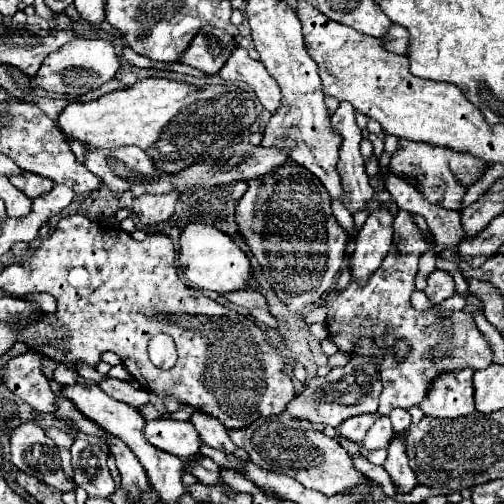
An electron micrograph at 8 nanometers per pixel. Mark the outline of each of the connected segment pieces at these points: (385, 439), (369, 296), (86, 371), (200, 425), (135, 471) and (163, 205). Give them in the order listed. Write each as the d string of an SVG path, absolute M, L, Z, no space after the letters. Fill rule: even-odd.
M381 417L377 423L371 425L371 429L367 431L367 437L363 439L363 447L367 451L373 449L387 449L393 437L393 429L389 423L389 417Z
M399 211L393 221L393 233L397 235L391 243L391 251L383 259L381 267L371 273L367 283L351 281L349 287L341 291L327 291L321 297L321 307L327 309L325 325L329 329L329 339L339 347L341 353L349 357L373 357L379 363L379 377L383 383L383 393L379 401L379 413L389 415L391 409L409 409L419 405L433 381L443 373L457 373L459 369L485 369L493 361L493 349L487 337L477 329L471 313L451 311L451 315L441 317L439 309L433 305L427 311L417 311L411 305L411 293L415 291L415 275L419 255L427 251L427 243L411 213ZM407 341L409 353L403 361L395 357L395 345Z
M79 363L77 365L77 373L79 373L79 377L83 377L83 379L91 379L91 381L101 381L103 379L103 375L101 373L97 373L91 365L87 365L87 363Z
M195 411L191 415L191 423L195 425L195 429L199 431L203 443L207 443L213 449L225 451L227 455L233 455L237 445L229 439L229 435L225 433L225 427L219 423L219 419L203 413L203 411Z
M113 435L113 439L109 439L109 445L111 445L111 455L117 459L117 469L123 479L121 487L131 493L127 503L131 503L131 499L135 499L135 495L139 495L139 491L143 491L143 487L147 487L147 483L149 483L147 473L141 467L141 463L135 459L131 449L127 445L123 445L123 441L119 437Z
M169 191L165 195L151 195L145 193L139 199L133 199L133 213L139 215L141 223L145 225L159 225L161 221L173 215L179 191Z

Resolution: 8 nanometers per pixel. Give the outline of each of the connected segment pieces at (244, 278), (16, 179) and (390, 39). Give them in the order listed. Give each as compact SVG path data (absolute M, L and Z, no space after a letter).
M191 223L181 233L179 245L179 265L185 271L185 277L197 289L207 289L215 293L231 293L239 289L247 289L255 279L255 271L251 269L247 253L237 245L237 241L223 233L213 225Z
M21 171L21 175L11 175L9 181L13 185L21 185L21 191L25 195L29 195L31 199L35 199L37 195L45 195L53 187L51 181L41 181L41 177L39 175L31 175L31 171Z
M393 25L391 31L383 37L383 41L385 41L385 49L391 49L393 53L399 53L399 55L407 55L409 31L403 25Z

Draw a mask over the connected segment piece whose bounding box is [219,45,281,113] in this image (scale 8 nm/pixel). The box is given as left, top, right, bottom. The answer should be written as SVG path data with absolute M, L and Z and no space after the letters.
M235 45L231 51L227 63L221 67L219 75L225 81L243 81L249 83L251 89L255 91L257 99L263 103L267 111L277 111L281 103L281 93L277 81L267 73L265 65L261 61L255 61L249 57L247 49L241 45Z

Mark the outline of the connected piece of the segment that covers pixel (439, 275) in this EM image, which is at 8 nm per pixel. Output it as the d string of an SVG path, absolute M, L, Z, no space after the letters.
M435 269L429 279L427 279L427 287L425 287L425 295L431 299L431 303L441 303L447 297L451 297L455 293L453 287L453 277L447 271Z

